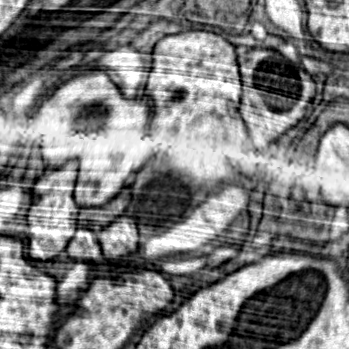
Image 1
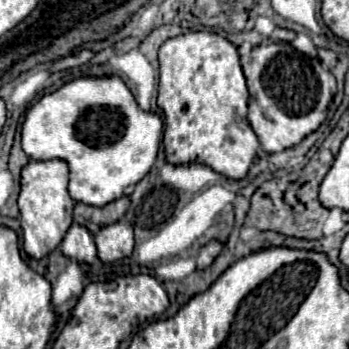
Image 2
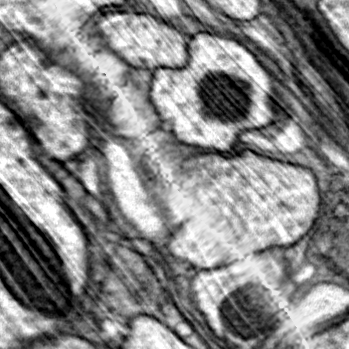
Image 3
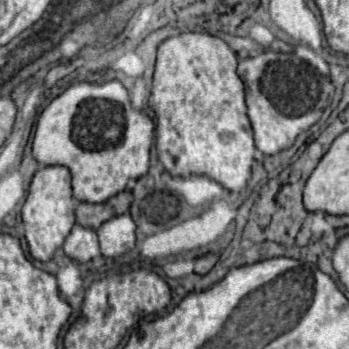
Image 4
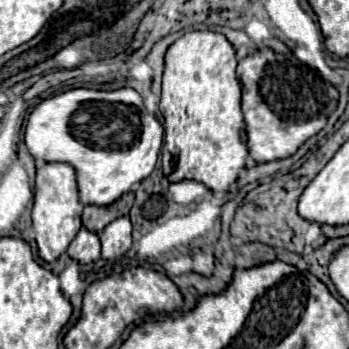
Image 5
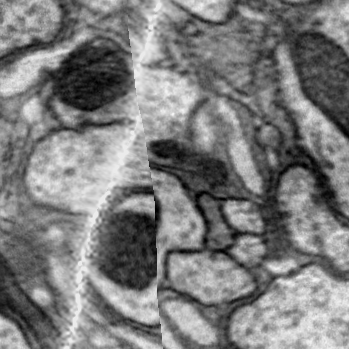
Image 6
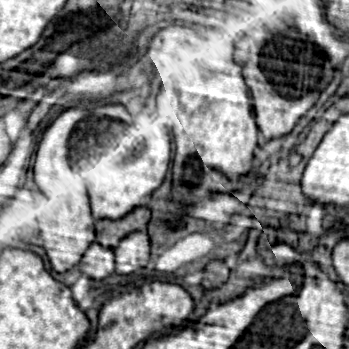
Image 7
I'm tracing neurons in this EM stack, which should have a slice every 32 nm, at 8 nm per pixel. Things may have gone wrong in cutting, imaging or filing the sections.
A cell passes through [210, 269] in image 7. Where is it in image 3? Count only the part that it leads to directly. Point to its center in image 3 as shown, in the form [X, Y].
[95, 206]

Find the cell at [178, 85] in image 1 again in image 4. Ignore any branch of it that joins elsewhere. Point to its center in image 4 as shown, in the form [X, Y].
[201, 127]

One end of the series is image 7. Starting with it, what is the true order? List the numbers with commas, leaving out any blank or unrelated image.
7, 6, 5, 4, 3, 2, 1

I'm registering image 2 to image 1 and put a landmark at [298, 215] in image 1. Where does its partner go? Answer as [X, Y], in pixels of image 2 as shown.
[291, 212]

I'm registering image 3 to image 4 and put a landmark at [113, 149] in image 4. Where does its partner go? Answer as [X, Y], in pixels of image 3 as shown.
[198, 109]

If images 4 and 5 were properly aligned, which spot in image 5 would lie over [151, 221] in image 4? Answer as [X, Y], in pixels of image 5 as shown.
[147, 220]

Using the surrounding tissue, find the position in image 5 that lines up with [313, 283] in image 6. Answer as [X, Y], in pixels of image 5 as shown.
[52, 314]

